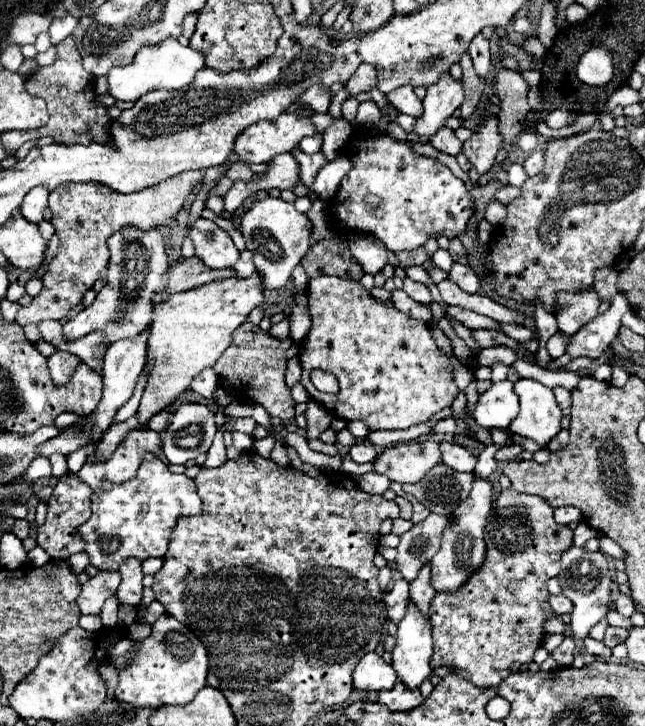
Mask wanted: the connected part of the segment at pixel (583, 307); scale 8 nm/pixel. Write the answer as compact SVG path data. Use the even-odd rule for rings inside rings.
M586 289L582 293L576 293L574 297L570 297L570 293L560 293L558 301L560 305L566 305L566 309L562 309L558 315L560 331L564 331L566 335L578 333L586 323L597 317L601 303L594 289Z

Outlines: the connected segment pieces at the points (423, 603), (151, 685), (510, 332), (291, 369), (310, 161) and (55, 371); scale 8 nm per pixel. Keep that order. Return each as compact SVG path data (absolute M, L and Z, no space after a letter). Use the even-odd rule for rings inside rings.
M426 563L418 571L418 577L410 583L410 599L418 605L418 609L422 613L428 613L428 607L430 607L430 601L432 601L434 593L436 591L430 585L430 563Z
M162 615L152 629L152 635L142 641L142 649L134 653L130 667L118 673L120 683L116 687L116 701L136 707L162 707L184 705L206 685L208 653L200 639L180 621L170 615Z
M500 323L500 331L506 335L506 337L510 337L510 339L514 339L514 341L530 341L530 339L534 339L534 333L532 333L532 329L528 329L528 327L524 327L524 325L508 325L508 323Z
M292 357L288 361L288 369L286 369L286 385L292 389L298 381L300 381L300 361L298 361L298 357Z
M295 147L291 153L294 159L298 161L298 165L300 165L300 181L310 189L312 183L314 183L316 173L318 173L318 169L326 163L324 154L318 152L313 155L306 155L306 153L301 152L297 147Z
M56 351L52 357L48 357L48 369L50 369L50 375L54 379L56 385L64 385L68 383L70 375L62 375L64 371L66 373L72 373L76 365L66 365L66 351Z

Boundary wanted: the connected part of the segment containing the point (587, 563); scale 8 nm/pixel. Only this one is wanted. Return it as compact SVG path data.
M570 547L562 555L562 571L558 575L558 583L562 587L562 595L566 595L574 603L574 611L570 615L570 631L576 639L584 639L588 631L608 613L610 593L612 593L612 571L610 559L596 551L588 551L584 547Z

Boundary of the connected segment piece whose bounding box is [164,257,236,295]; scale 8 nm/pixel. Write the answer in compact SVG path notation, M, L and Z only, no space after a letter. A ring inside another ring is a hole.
M198 257L180 259L176 265L168 269L166 275L168 275L168 285L164 289L164 295L174 295L174 293L188 291L188 289L196 289L210 281L236 277L232 269L208 269L202 261L198 261Z

